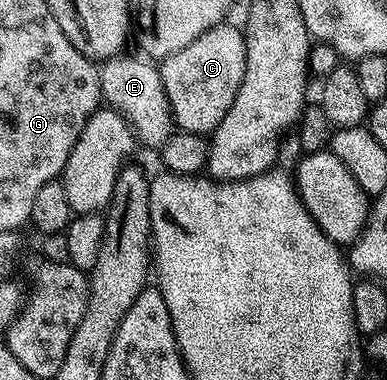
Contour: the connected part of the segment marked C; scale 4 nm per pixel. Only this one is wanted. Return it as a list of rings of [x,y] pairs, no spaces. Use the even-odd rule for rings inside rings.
[[[230,22],[218,23],[213,29],[201,33],[197,41],[185,45],[158,64],[159,76],[165,85],[165,97],[169,97],[171,115],[180,131],[197,133],[207,137],[221,125],[241,81],[245,77],[247,40],[244,32],[230,27]]]

